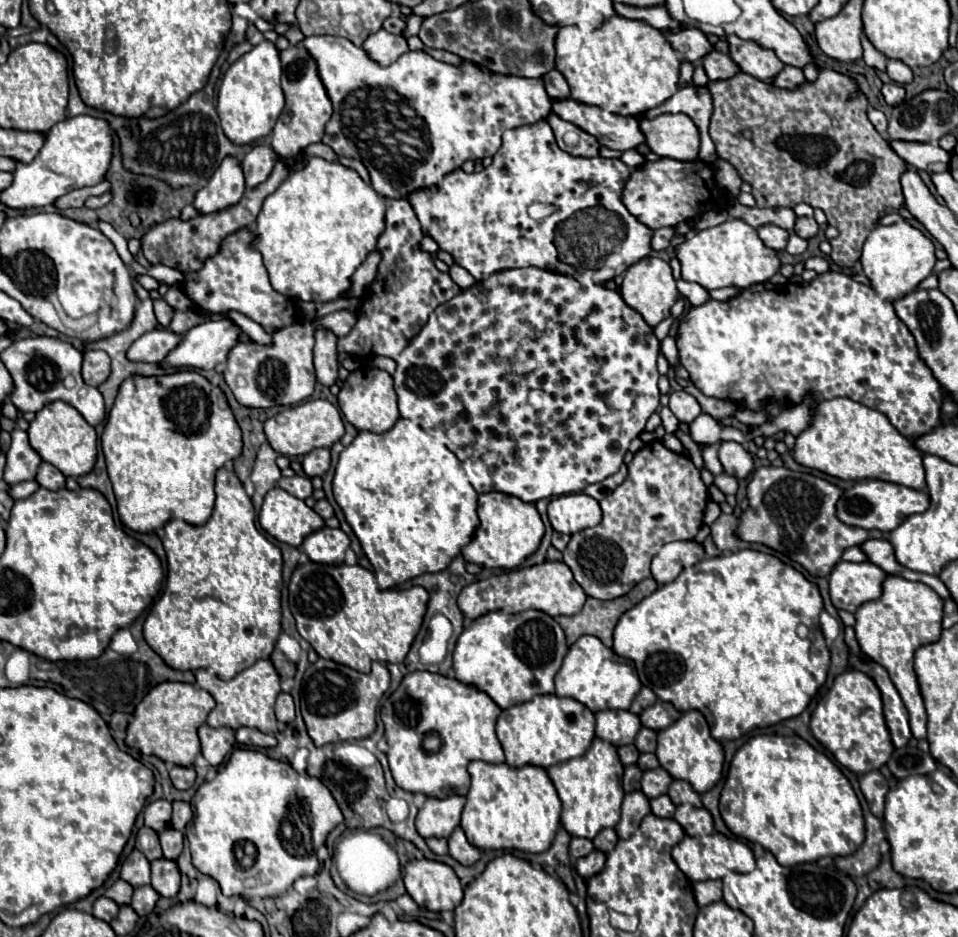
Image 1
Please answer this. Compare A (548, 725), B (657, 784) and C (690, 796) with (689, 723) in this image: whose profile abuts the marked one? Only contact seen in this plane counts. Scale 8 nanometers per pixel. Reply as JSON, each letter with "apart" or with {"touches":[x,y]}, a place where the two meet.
{"A":"apart","B":{"touches":[667,771]},"C":{"touches":[689,784]}}

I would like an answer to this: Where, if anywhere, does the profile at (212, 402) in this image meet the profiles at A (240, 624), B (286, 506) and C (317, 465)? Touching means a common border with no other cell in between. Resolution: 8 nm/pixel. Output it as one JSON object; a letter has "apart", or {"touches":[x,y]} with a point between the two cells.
{"A":{"touches":[212,510]},"B":"apart","C":"apart"}

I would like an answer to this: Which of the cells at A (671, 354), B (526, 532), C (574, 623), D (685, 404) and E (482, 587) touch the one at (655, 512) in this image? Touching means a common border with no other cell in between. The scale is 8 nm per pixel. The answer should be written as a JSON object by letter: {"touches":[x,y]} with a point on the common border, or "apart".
{"A":"apart","B":"apart","C":{"touches":[618,596]},"D":"apart","E":{"touches":[574,578]}}

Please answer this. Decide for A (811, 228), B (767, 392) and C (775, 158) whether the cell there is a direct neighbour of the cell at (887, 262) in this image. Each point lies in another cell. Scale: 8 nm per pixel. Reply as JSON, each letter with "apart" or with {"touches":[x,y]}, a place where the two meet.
{"A":"apart","B":{"touches":[879,295]},"C":{"touches":[865,241]}}

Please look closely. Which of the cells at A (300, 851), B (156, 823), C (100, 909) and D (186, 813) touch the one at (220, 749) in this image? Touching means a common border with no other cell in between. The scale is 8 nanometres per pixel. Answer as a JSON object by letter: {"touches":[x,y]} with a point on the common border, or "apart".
{"A":{"touches":[225,759]},"B":"apart","C":"apart","D":"apart"}

